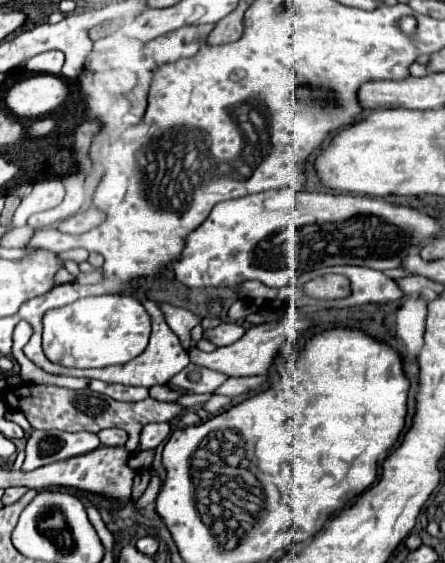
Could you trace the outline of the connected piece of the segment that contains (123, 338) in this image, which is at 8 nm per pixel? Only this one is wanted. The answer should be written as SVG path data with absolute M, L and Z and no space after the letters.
M102 295L78 299L72 305L44 315L44 355L64 367L122 365L144 353L152 331L152 319L138 299L126 295Z

